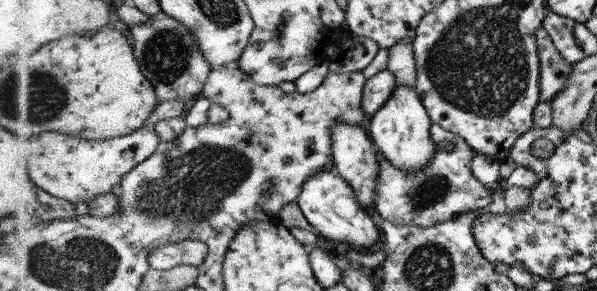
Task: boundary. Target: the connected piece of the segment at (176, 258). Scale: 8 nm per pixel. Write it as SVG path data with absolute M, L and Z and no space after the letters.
M202 240L182 241L164 244L150 254L151 266L158 270L169 271L182 265L203 268L208 262L211 250Z

